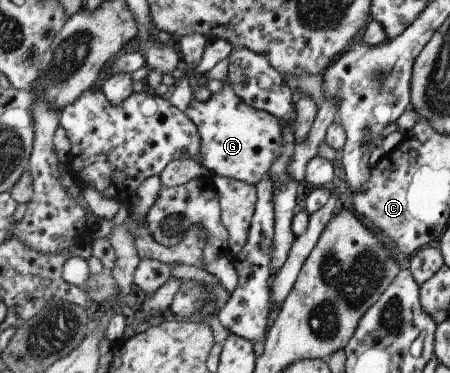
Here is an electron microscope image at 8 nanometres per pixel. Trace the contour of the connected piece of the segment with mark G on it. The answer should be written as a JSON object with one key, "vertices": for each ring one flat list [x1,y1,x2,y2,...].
{"vertices":[[225,80,222,83,220,90,211,94,204,102,192,97,184,111,199,134,199,164,210,175,256,185,279,154,283,138,279,119,265,110,255,110,253,106,247,106,247,102,235,96]]}

